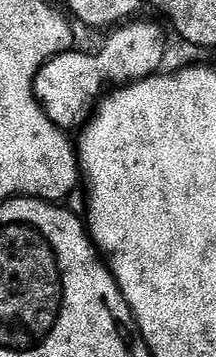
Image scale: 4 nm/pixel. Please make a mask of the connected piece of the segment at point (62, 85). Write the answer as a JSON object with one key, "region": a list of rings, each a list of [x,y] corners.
{"region":[[[135,18],[125,24],[119,24],[107,35],[110,37],[103,42],[99,52],[61,52],[38,71],[34,79],[34,97],[57,128],[81,129],[91,115],[96,101],[111,86],[134,84],[163,71],[167,29],[142,19]]]}

